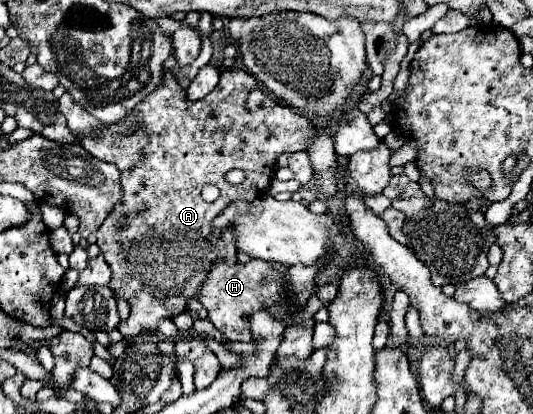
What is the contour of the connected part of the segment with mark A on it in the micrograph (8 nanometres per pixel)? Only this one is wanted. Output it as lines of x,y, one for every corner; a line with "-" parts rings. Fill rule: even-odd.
225,68
225,70
221,70
219,84
217,84
205,98
201,98
201,100
197,100
197,102
189,102
189,100
185,98
185,90
179,88
177,80
175,80
175,78
169,74
169,70
167,70
167,72
165,72
165,82
163,82
153,94
149,94
149,98
145,98
145,102
141,102
141,106
135,106
135,112
143,118
143,130
149,132
149,146
143,150
145,162
143,162
141,166
137,166
137,168
127,170
127,172
121,174
121,188
123,188
121,202
117,202
117,206
113,206
113,210
109,212
109,218
105,218
105,222
103,222
101,228
97,230
97,246
101,248
105,260
109,262
109,266
111,266
111,270
113,270
113,278
111,278
111,282
109,282
109,288
113,288
113,296
115,296
117,300
123,298
123,300
131,306
129,318
123,320
123,322
119,322
119,326
117,326
117,330
121,332
121,336
123,336
125,340
135,338
135,336
141,336
141,334
153,334
153,332
157,332
159,320
163,320
163,318
175,318
177,314
185,312
187,300
197,298
197,294
199,294
199,290
201,290
201,284
203,284
205,278
209,276
209,268
219,260
221,250
223,250
223,248
229,248
229,246
235,246
233,230
231,230
231,228
225,228
221,234
213,234
213,226
211,226
213,218
215,218
227,204
241,202
241,200
243,200
243,202
255,202
255,200
263,194
263,190
267,190
267,186
271,184
271,180
273,180
273,176
275,176
275,162
277,162
277,156
279,156
281,152
295,152
295,148
297,148
297,150
307,150
307,148
313,144
313,140
315,140
315,128
311,126
311,122
307,120
305,114
295,114
293,108
283,106
281,102
277,102
273,96
269,96
267,92
263,92
263,88
255,82
255,78
253,78
249,72
237,70
237,68
-
233,168
239,168
239,170
245,172
245,180
243,180
241,184
237,184
237,186
231,186
231,184
227,184
227,180
225,180
227,170
233,170
-
205,184
213,184
213,186
221,188
221,196
219,196
215,202
205,202
205,200
201,198
201,188
203,188

